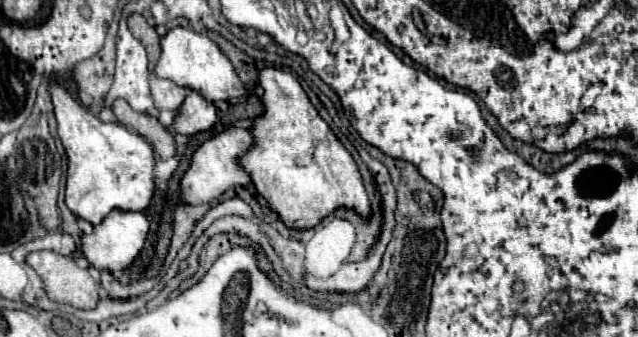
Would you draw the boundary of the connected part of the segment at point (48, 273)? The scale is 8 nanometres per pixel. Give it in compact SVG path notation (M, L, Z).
M35 251L25 257L27 265L31 265L37 275L43 281L43 289L51 301L73 305L77 309L93 309L99 301L99 285L93 281L93 277L87 273L87 269L81 269L71 257L63 257L55 251Z

